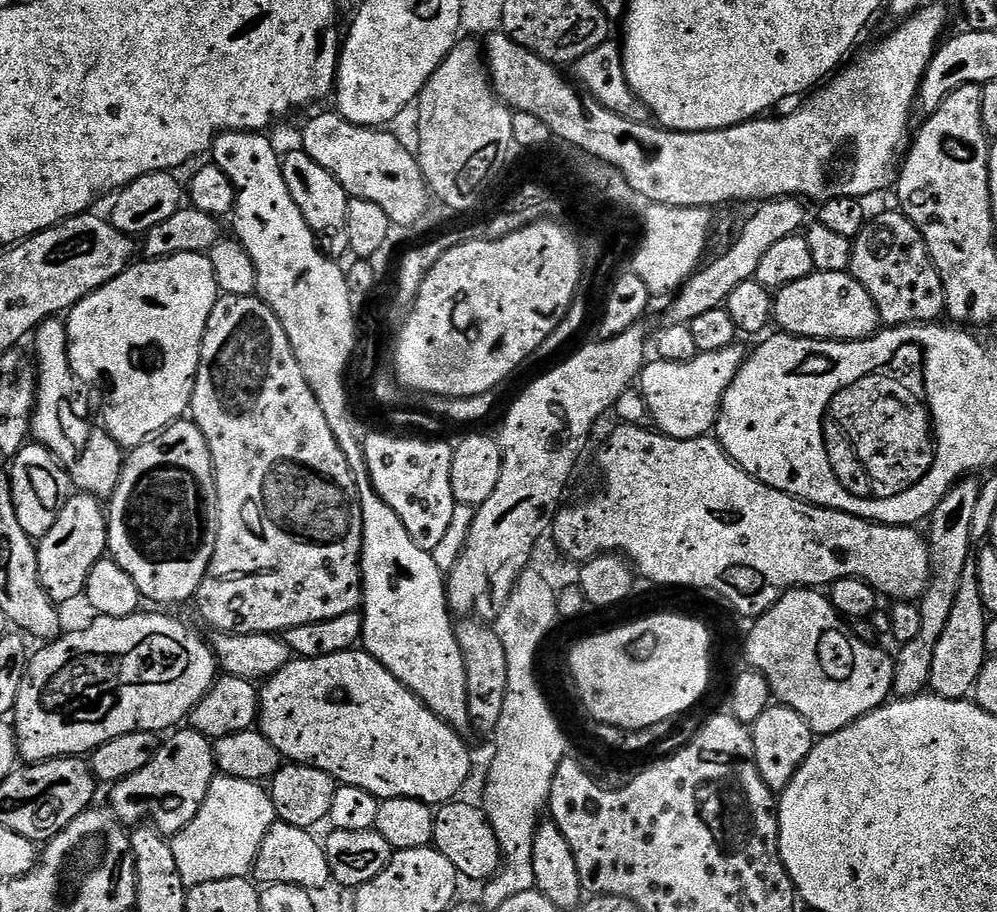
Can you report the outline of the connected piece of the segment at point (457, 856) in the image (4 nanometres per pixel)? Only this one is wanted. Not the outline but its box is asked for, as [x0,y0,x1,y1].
[434,798,504,882]

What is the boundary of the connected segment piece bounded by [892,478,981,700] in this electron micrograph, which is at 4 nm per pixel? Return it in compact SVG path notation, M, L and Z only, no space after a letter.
M976 478L957 480L952 488L938 502L927 525L926 539L928 552L932 556L932 577L928 580L928 588L918 603L922 614L922 627L918 635L910 642L899 645L895 653L896 670L893 693L905 700L911 696L922 696L929 691L930 666L934 663L934 649L938 646L938 638L942 638L942 630L946 630L946 621L950 619L950 609L954 607L954 598L958 598L958 586L965 583L968 556L973 555L974 543L970 536L973 525L973 513L978 503L981 481Z

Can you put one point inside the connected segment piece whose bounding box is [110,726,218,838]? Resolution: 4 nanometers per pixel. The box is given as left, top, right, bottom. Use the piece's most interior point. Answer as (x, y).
(168, 791)

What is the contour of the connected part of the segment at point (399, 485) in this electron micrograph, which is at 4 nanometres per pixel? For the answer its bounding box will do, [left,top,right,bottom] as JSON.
[363,432,458,553]

